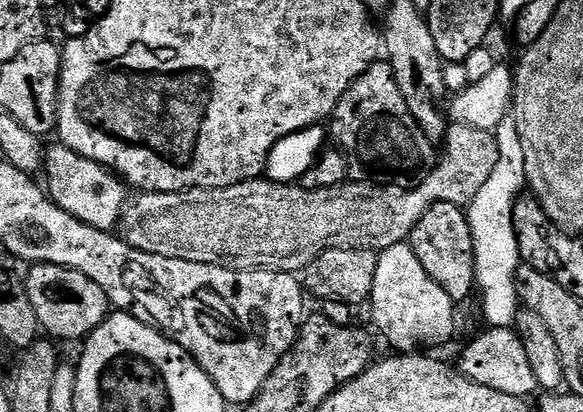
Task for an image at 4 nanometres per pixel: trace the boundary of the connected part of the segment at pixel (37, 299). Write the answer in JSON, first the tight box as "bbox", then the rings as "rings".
{"bbox":[24,264,110,341],"rings":[[[33,264],[27,270],[29,272],[24,276],[26,294],[30,294],[30,302],[34,305],[34,314],[38,314],[41,329],[53,341],[83,341],[108,319],[110,305],[106,298],[106,290],[102,290],[98,282],[90,282],[86,274],[53,264]]]}

